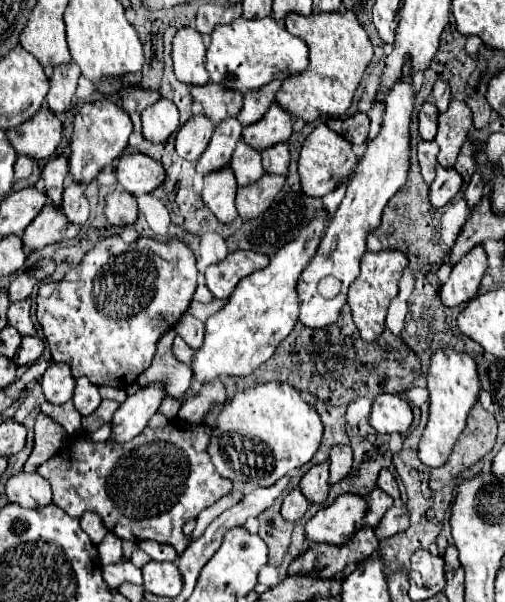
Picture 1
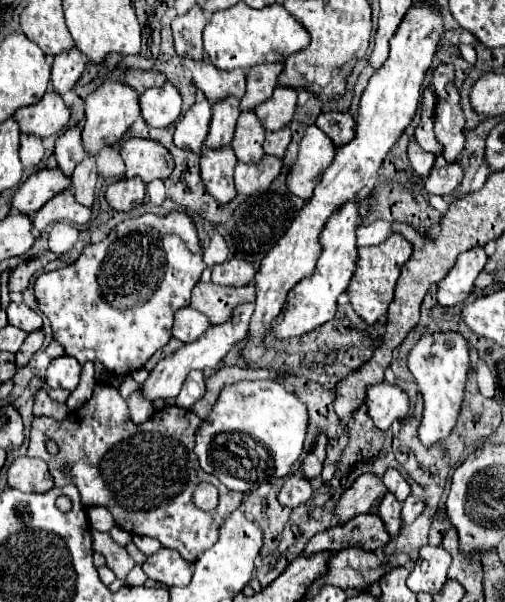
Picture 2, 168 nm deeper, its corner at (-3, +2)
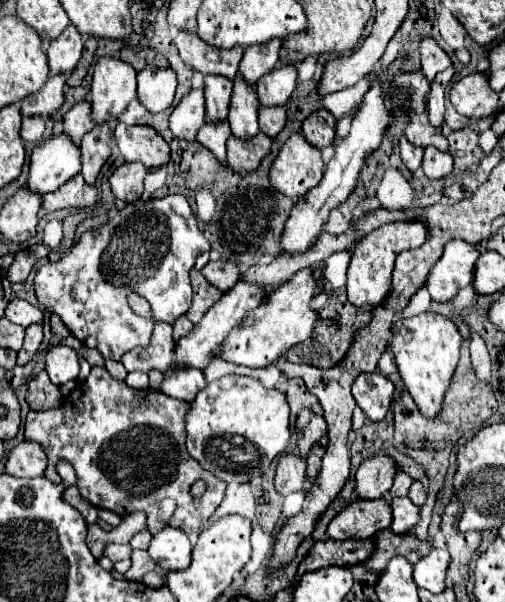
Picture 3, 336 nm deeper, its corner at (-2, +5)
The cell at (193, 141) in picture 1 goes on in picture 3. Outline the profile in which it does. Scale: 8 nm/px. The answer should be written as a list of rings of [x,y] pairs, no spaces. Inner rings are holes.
[[[191,90],[183,96],[177,108],[169,116],[171,132],[187,142],[193,142],[197,132],[207,124],[205,118],[205,98],[203,90]]]

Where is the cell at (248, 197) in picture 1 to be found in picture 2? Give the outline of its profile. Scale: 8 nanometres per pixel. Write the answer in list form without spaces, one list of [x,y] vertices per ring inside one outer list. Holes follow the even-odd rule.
[[[264,155],[262,161],[258,161],[258,165],[242,165],[242,161],[238,161],[234,169],[236,191],[240,195],[262,193],[278,177],[280,169],[282,169],[282,159],[270,155]]]

